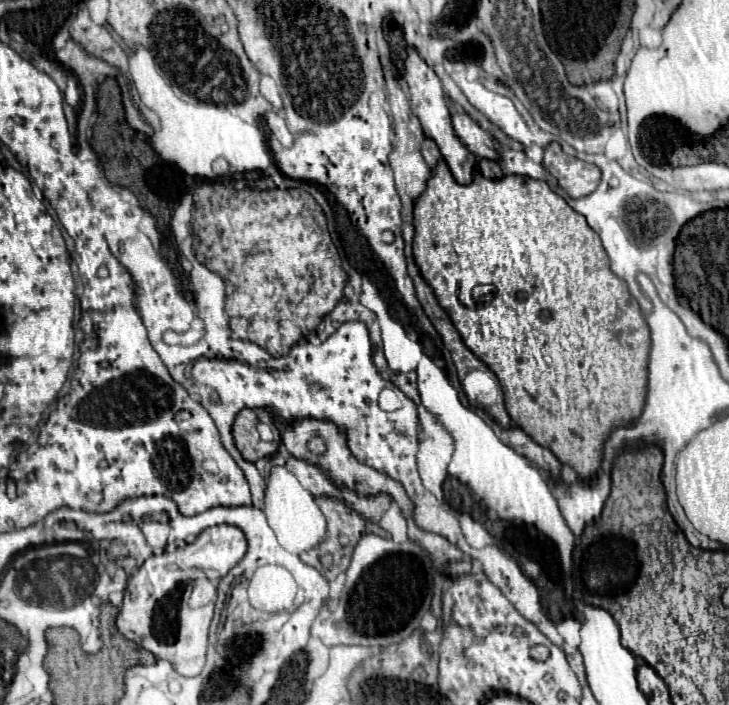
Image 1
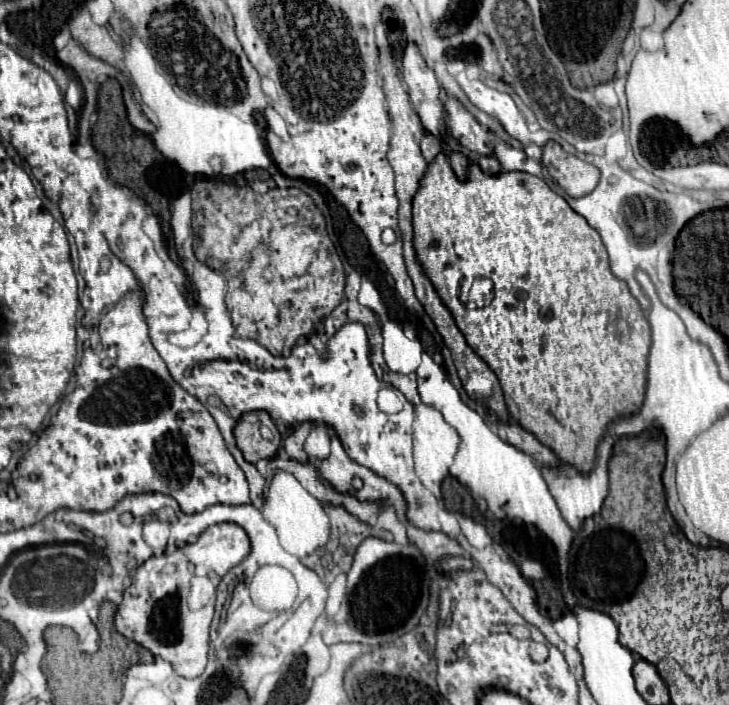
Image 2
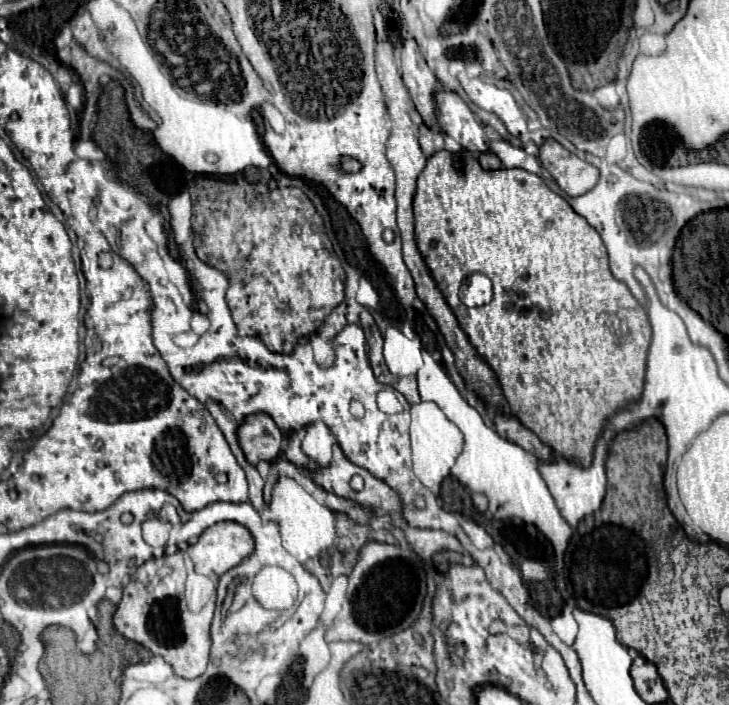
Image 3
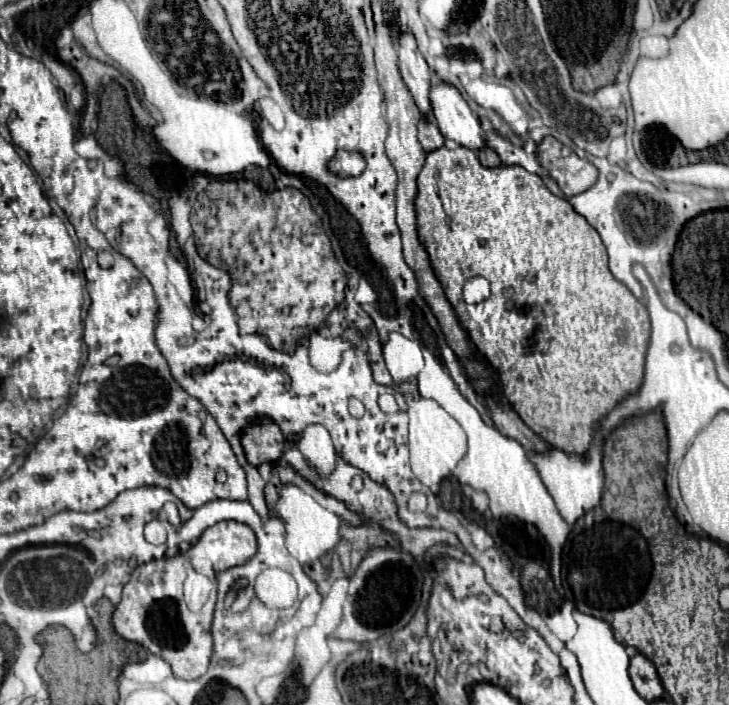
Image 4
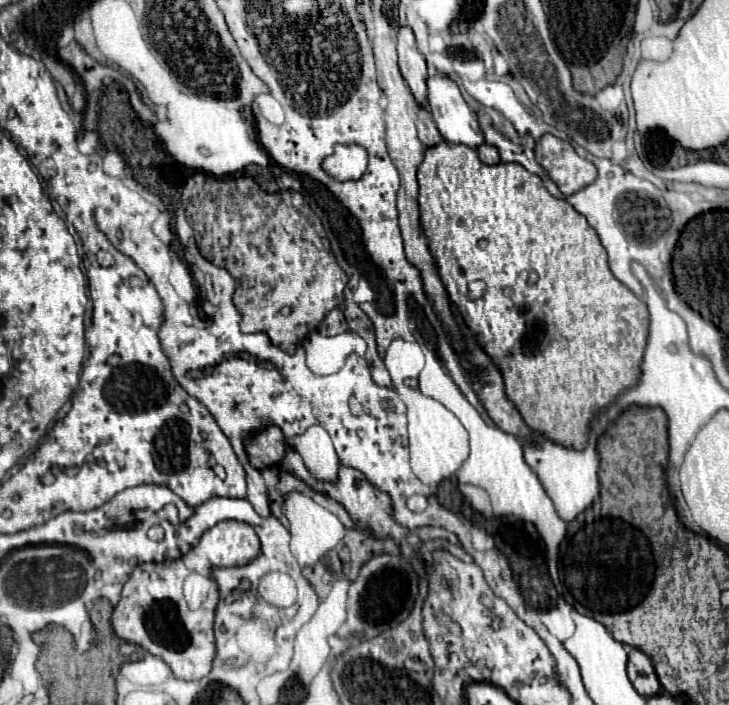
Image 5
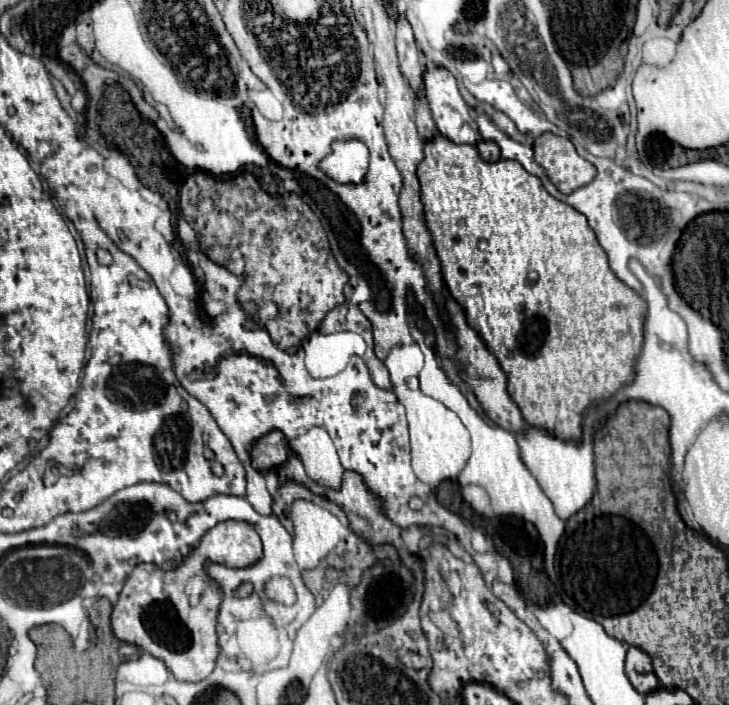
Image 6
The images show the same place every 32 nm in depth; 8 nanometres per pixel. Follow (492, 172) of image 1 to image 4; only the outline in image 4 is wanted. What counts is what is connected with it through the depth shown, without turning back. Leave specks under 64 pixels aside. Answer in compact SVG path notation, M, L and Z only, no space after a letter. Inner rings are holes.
M490 148L480 150L480 152L478 152L478 158L480 158L480 164L486 166L486 168L496 168L496 166L500 166L498 154L496 154L494 150L490 150Z

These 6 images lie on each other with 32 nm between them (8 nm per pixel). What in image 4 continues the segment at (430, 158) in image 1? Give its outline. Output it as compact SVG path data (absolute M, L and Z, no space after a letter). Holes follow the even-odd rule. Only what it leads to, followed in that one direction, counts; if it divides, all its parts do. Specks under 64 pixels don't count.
M422 118L418 124L418 140L426 152L438 150L444 146L444 136L438 130L438 124L432 118Z

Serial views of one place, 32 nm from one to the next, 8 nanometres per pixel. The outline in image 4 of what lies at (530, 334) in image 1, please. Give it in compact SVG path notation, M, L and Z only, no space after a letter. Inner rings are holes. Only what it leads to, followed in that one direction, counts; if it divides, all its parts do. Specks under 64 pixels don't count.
M460 146L456 150L440 148L440 150L434 150L426 156L426 164L424 164L422 172L418 174L416 220L418 220L418 240L430 256L430 264L432 264L434 274L436 274L438 282L442 284L448 302L454 306L454 312L458 316L460 326L466 330L472 344L486 358L490 368L498 374L500 384L502 384L502 392L504 392L504 398L508 400L508 404L514 408L514 412L518 412L522 422L528 428L532 428L546 444L550 444L552 448L558 448L566 454L586 456L590 450L594 432L596 432L598 424L602 422L602 418L626 398L626 392L638 392L638 384L642 384L642 364L646 362L646 344L650 342L650 320L648 320L646 306L640 300L636 300L632 296L632 292L622 282L618 282L612 276L612 272L608 270L608 254L606 254L606 248L604 248L598 232L586 222L584 216L580 216L568 204L568 200L552 194L544 186L540 176L530 174L520 166L484 168L478 162L476 152L472 152L464 146ZM472 276L488 278L492 294L486 302L468 306L462 300L462 286Z

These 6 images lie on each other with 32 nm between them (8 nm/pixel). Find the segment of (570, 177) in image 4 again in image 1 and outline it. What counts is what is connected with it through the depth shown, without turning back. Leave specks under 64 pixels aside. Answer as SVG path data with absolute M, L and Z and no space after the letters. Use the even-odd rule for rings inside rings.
M556 142L544 148L544 168L558 180L558 186L570 198L584 198L592 194L602 178L598 166L564 154Z

